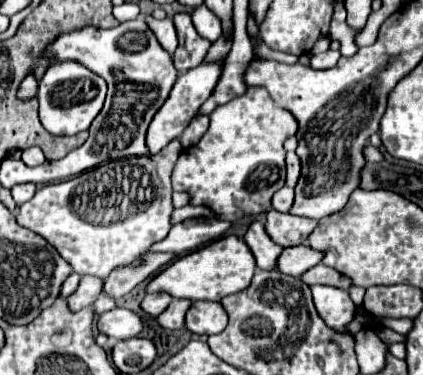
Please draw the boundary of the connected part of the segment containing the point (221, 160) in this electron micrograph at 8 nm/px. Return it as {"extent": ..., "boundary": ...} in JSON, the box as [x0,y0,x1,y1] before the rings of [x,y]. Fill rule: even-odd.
{"extent":[172,87,296,221],"boundary":[[[248,87],[246,93],[220,105],[210,115],[210,127],[190,149],[184,149],[172,171],[174,191],[186,191],[192,205],[206,205],[224,221],[264,213],[272,195],[284,185],[284,141],[296,135],[294,115],[278,107],[266,87]]]}

